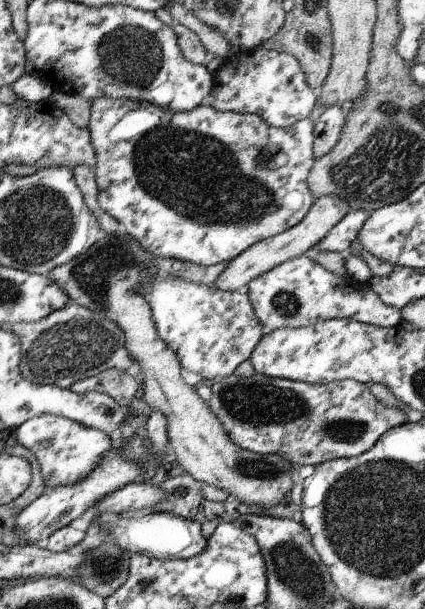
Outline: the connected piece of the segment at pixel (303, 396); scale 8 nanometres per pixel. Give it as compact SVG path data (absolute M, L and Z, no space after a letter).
M233 374L220 378L211 388L213 395L207 404L235 444L257 454L279 455L300 465L318 465L336 458L359 456L373 447L390 428L405 423L407 414L403 409L386 407L377 402L369 384L353 379L309 384L260 374L250 377Z

